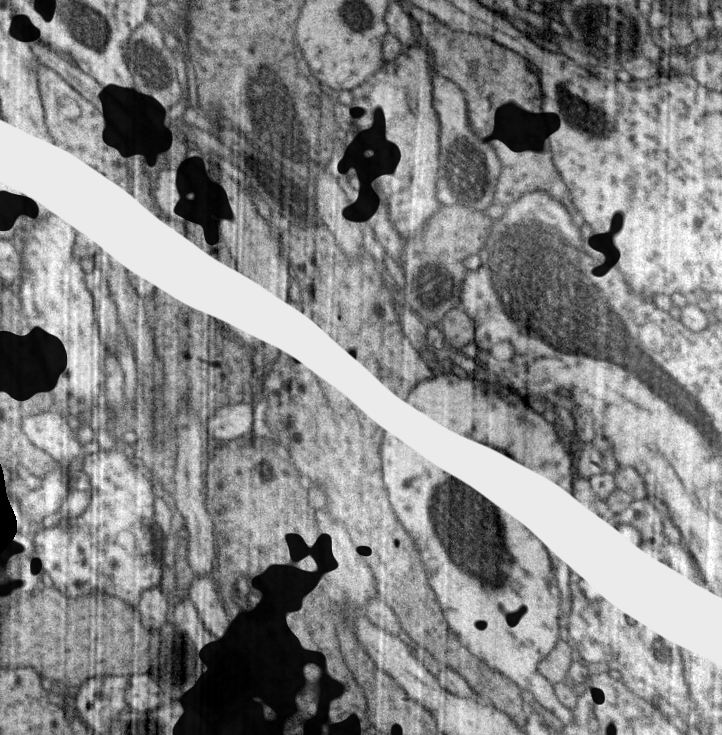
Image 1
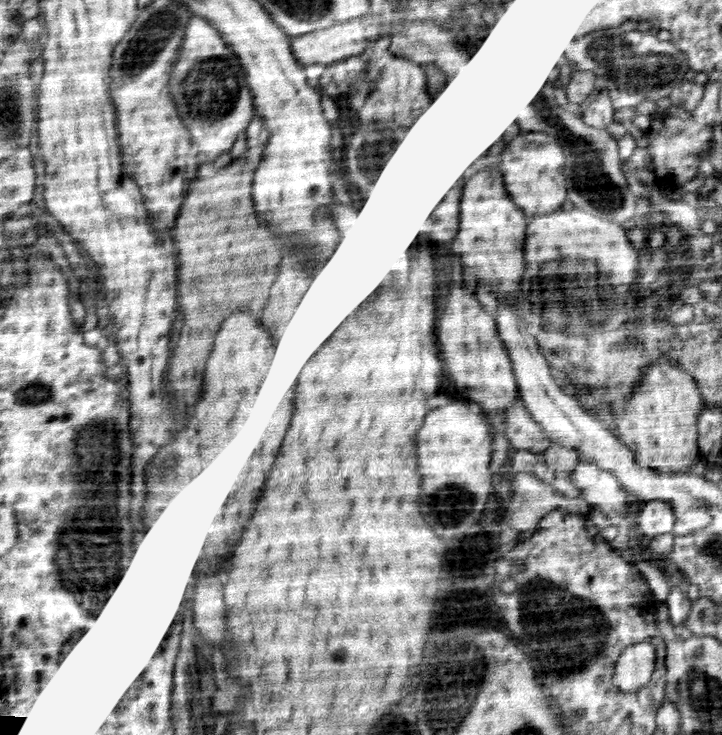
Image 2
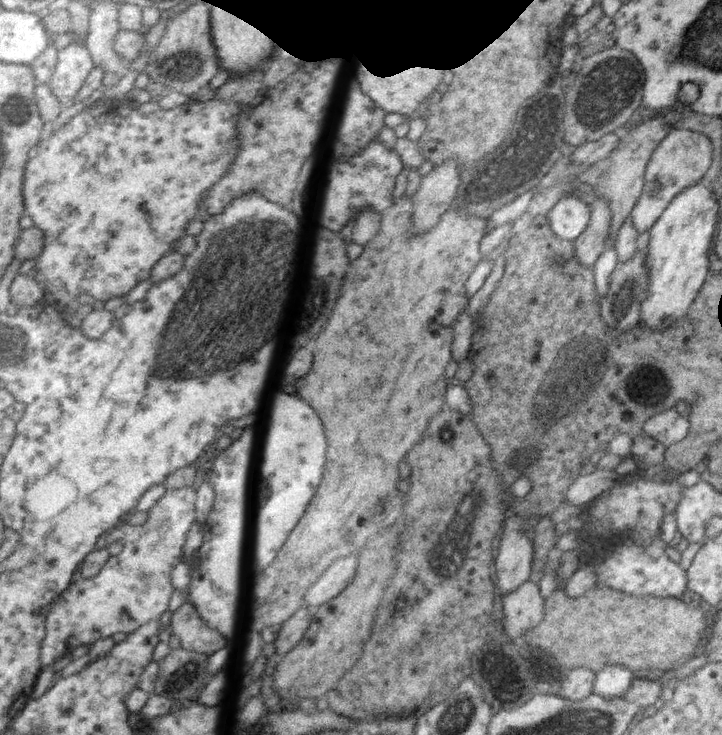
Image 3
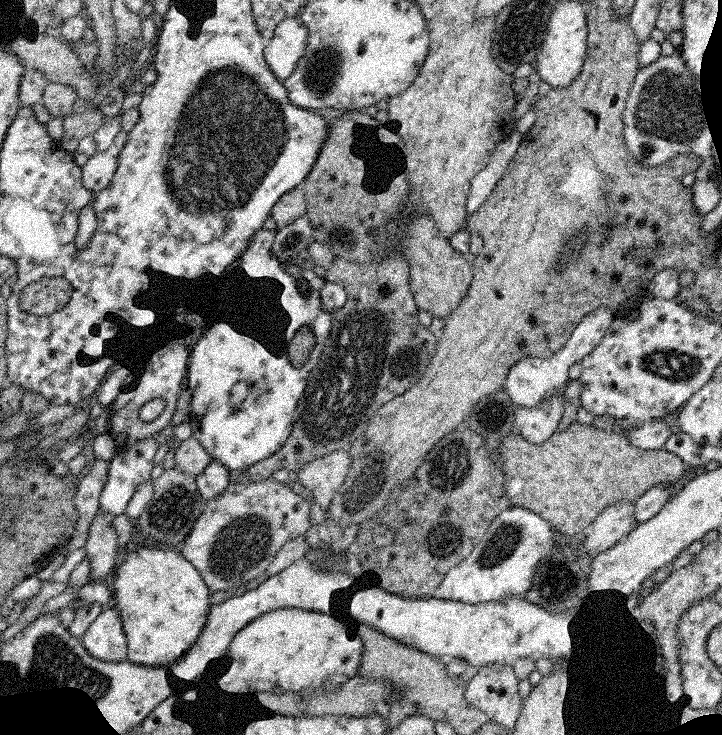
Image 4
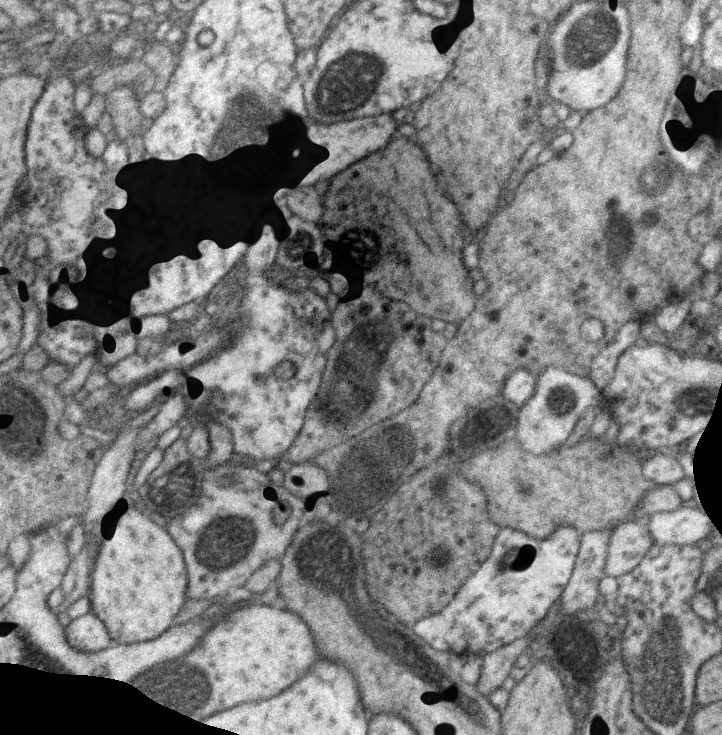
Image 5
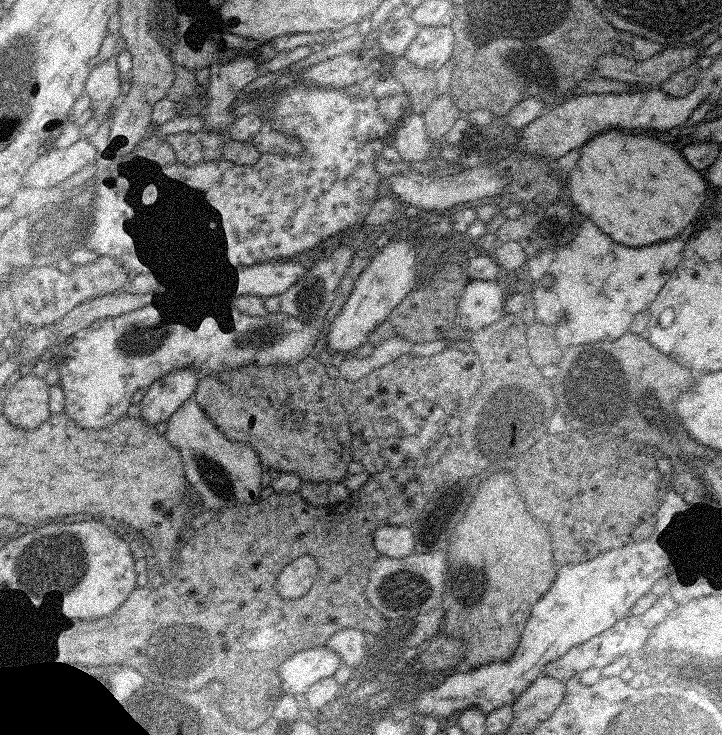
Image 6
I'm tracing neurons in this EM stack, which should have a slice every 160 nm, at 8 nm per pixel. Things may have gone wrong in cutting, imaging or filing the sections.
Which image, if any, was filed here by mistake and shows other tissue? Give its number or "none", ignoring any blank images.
2

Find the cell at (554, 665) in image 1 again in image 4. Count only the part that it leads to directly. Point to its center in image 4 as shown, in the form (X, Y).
(192, 458)

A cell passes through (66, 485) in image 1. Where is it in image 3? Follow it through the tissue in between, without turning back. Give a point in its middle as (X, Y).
(721, 565)

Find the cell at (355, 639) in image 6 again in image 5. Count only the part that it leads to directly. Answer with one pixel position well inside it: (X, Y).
(660, 397)

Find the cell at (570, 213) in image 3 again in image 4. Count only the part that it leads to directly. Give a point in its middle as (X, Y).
(561, 57)

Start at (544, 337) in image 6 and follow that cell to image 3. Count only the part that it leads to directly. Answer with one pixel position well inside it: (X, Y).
(341, 575)

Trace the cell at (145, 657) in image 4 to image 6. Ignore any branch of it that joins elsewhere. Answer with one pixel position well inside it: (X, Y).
(636, 188)

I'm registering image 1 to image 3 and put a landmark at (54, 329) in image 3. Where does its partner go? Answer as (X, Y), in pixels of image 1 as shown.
(721, 308)

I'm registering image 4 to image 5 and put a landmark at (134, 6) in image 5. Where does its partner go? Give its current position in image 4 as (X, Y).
(99, 15)

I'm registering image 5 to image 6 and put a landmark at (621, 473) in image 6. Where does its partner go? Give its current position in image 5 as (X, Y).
(412, 580)

